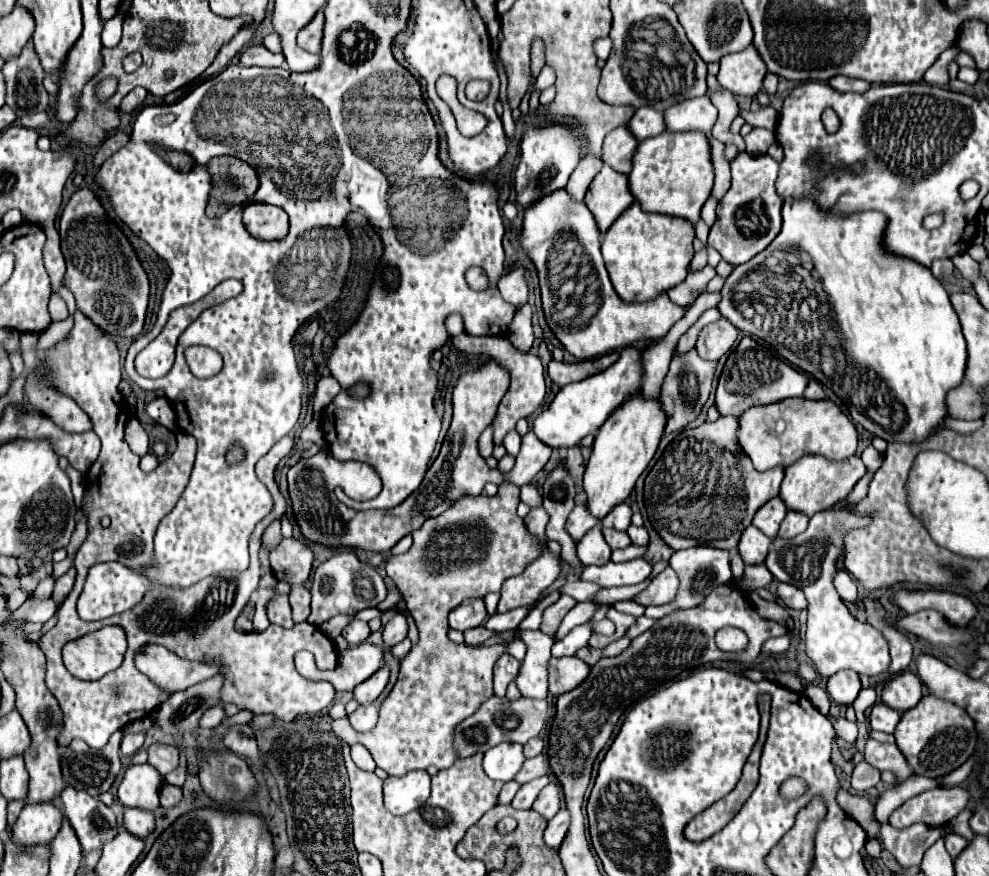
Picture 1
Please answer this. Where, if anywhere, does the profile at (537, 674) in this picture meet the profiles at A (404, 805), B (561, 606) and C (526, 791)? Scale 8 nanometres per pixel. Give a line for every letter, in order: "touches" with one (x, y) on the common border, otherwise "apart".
A: apart
B: touches (546, 633)
C: apart

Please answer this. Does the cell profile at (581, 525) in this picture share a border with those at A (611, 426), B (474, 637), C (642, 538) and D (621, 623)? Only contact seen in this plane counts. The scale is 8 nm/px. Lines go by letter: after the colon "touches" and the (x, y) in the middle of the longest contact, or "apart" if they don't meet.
A: touches (591, 512)
B: apart
C: apart
D: apart

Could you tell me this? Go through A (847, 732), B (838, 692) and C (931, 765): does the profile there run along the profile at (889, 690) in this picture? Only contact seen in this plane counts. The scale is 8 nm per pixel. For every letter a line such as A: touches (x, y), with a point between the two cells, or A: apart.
A: apart
B: apart
C: touches (915, 704)

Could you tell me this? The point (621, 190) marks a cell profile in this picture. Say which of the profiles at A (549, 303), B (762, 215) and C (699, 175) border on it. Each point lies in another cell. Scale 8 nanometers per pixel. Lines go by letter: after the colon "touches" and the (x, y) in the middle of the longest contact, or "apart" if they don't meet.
A: touches (594, 217)
B: apart
C: touches (630, 189)

